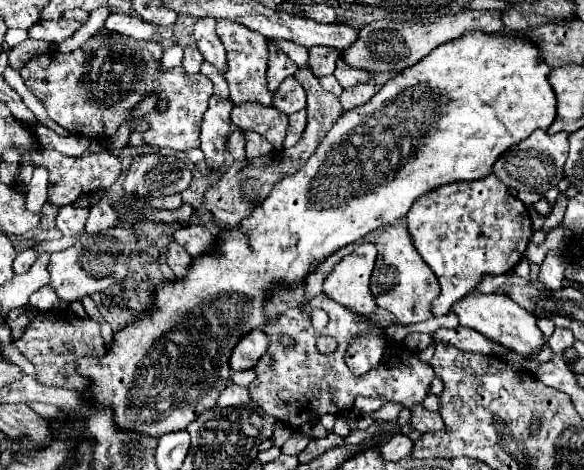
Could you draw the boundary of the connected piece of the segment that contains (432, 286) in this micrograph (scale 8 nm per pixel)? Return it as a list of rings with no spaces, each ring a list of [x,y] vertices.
[[[400,223],[386,227],[382,237],[376,241],[376,247],[378,247],[378,259],[374,273],[370,277],[370,291],[376,305],[390,311],[402,325],[434,317],[430,309],[432,301],[440,295],[440,285],[432,269],[422,261],[422,257],[418,257],[418,251],[410,241],[408,229]]]

